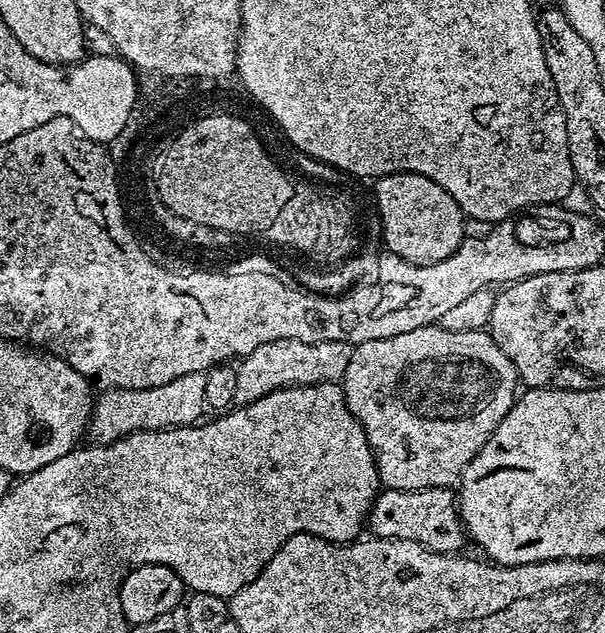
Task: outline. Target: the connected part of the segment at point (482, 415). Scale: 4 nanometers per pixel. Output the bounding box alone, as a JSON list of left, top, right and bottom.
[340,324,520,490]

